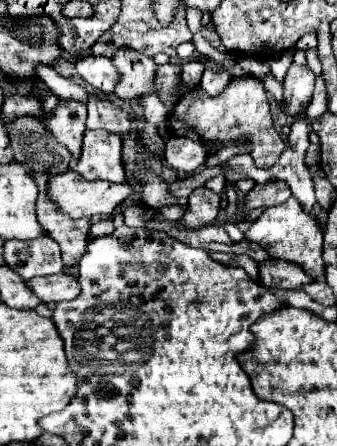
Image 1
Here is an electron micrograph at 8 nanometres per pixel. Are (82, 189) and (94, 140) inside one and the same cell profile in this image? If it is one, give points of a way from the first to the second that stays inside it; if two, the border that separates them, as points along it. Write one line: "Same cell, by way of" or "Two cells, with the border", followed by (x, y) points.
Two cells, with the border (70, 170), (78, 172), (79, 175), (82, 175), (82, 178), (85, 178), (89, 181), (105, 180), (106, 182), (111, 183), (126, 183)

